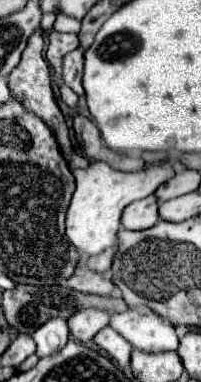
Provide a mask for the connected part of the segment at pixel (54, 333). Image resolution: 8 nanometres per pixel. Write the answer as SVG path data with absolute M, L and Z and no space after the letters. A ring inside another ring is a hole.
M65 318L47 320L37 332L33 332L33 340L37 344L37 356L47 356L57 352L69 340L69 328Z

